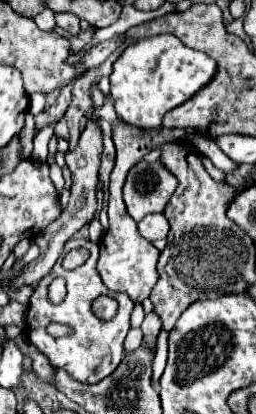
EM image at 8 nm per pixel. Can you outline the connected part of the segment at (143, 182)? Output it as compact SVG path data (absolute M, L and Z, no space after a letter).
M139 161L131 167L123 187L123 201L127 205L127 213L135 221L141 221L149 213L163 213L175 189L177 179L159 161Z

